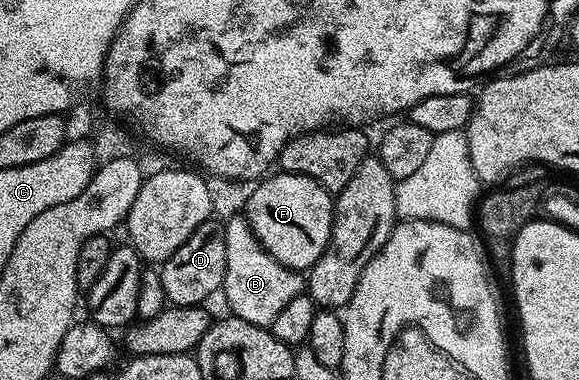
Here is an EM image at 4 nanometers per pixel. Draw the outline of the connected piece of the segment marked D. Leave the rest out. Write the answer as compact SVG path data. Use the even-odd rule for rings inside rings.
M217 220L199 224L182 246L166 262L160 263L159 273L163 280L163 292L174 306L200 306L208 303L213 293L225 285L227 272L227 240L225 227Z

